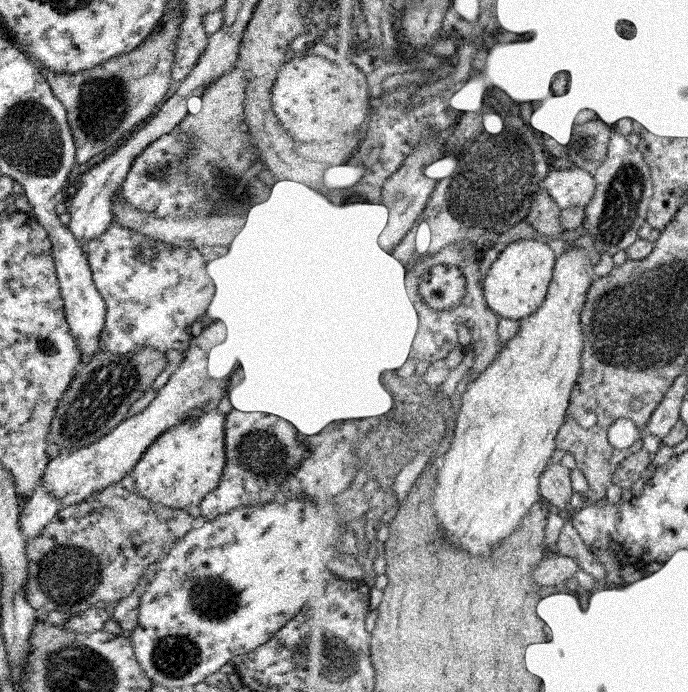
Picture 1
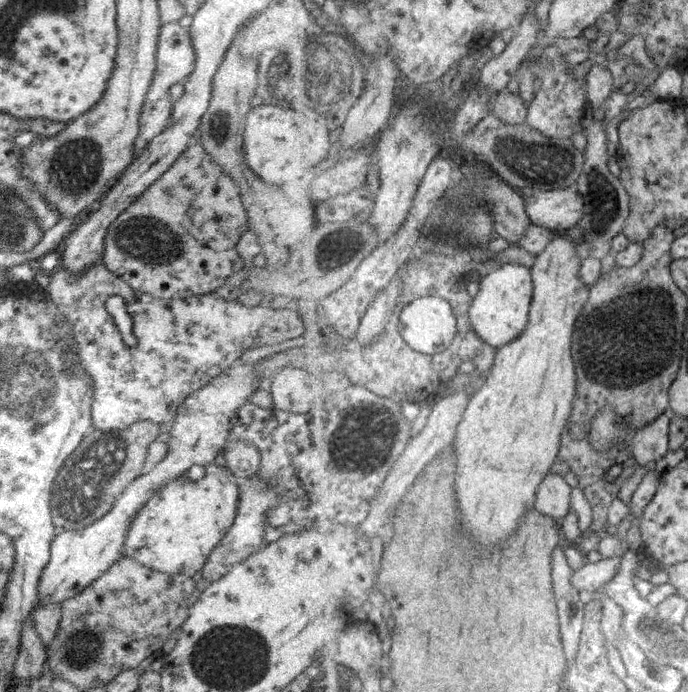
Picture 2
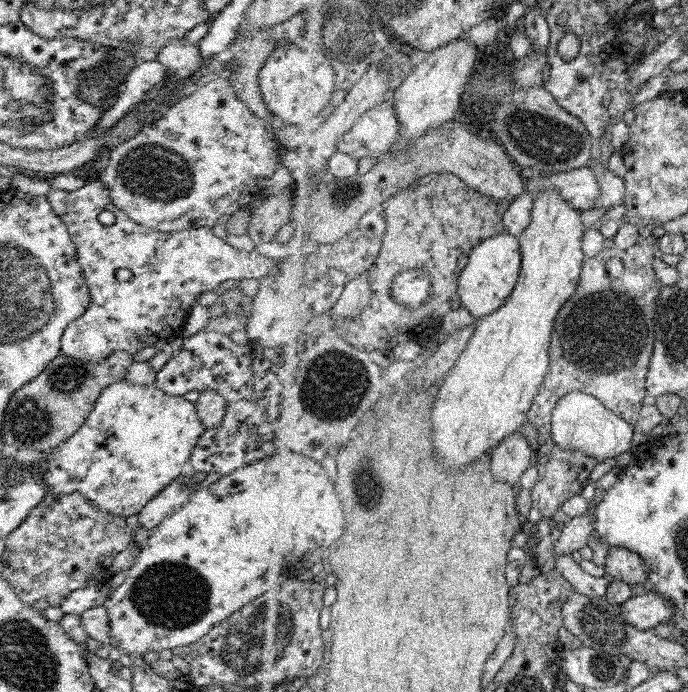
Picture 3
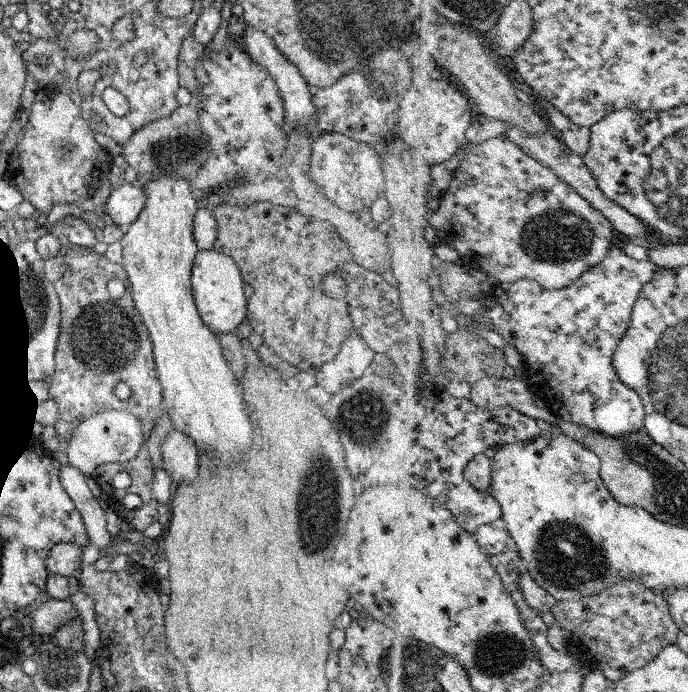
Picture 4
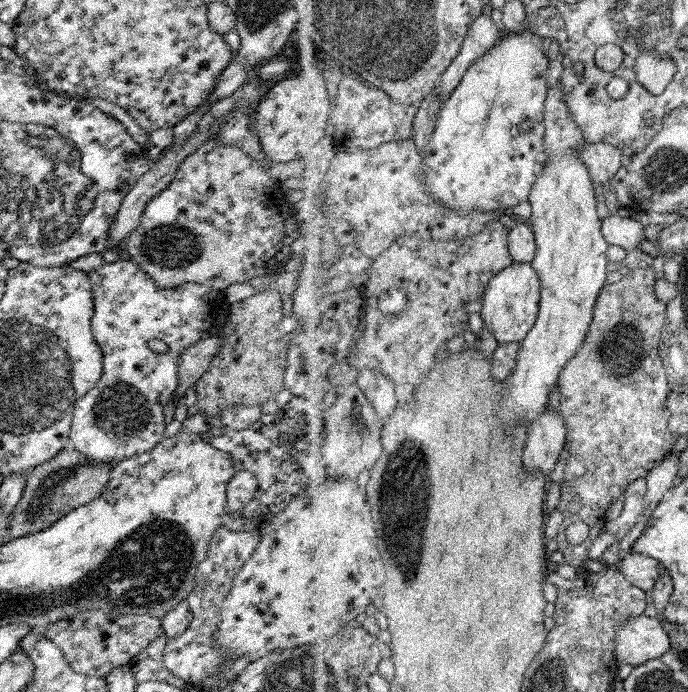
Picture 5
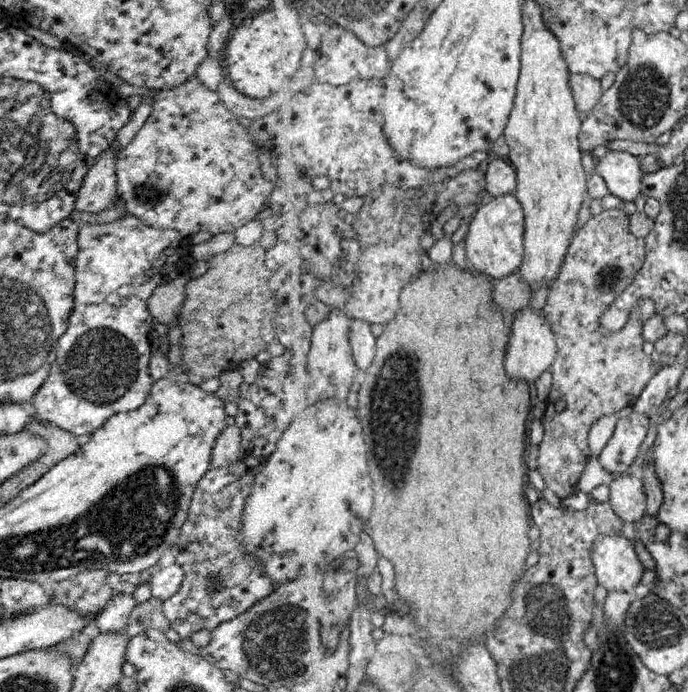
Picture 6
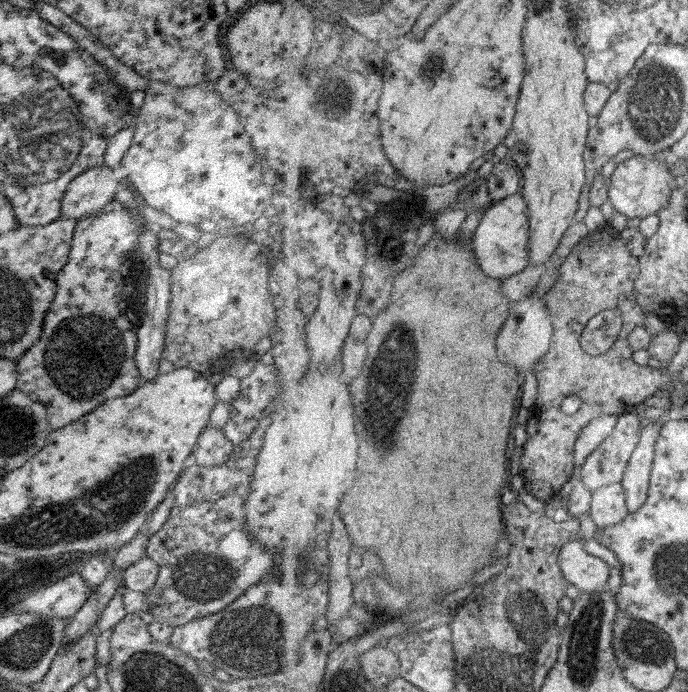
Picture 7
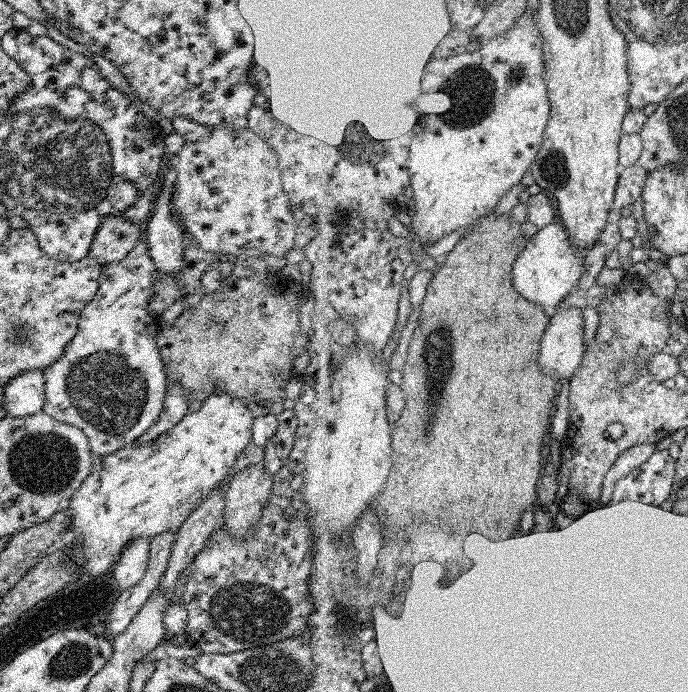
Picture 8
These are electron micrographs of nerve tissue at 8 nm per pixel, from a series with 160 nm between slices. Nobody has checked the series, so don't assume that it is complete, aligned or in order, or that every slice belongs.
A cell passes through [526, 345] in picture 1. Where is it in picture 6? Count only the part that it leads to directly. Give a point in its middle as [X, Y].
[542, 137]

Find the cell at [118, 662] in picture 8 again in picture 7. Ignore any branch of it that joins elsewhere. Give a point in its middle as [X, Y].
[75, 660]

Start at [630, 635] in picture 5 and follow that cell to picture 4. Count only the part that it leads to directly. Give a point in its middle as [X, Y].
[45, 619]

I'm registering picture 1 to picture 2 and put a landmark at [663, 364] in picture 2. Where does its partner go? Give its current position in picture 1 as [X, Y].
[678, 352]

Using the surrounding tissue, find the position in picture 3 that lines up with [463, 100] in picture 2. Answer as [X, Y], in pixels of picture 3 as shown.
[475, 69]

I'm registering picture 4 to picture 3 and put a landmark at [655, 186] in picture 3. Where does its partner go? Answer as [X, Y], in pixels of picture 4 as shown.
[67, 187]

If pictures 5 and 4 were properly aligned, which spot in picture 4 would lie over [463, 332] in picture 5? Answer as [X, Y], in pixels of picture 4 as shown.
[262, 316]

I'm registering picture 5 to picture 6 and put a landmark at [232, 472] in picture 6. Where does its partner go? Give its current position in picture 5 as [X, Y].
[245, 527]

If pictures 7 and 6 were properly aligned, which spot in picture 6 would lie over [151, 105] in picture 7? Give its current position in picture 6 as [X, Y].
[147, 118]

